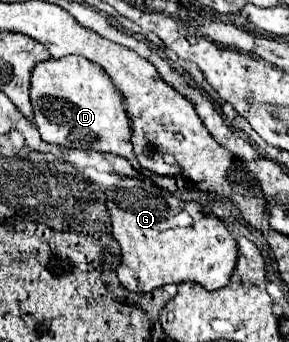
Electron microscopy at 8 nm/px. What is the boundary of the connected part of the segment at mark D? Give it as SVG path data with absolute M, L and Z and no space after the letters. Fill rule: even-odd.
M76 55L38 63L32 71L30 99L34 105L34 125L46 143L112 153L126 157L132 165L136 163L130 141L132 121L128 121L128 113L124 113L124 99L96 63Z

